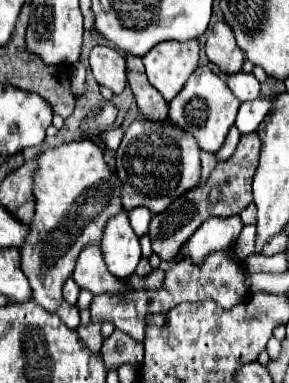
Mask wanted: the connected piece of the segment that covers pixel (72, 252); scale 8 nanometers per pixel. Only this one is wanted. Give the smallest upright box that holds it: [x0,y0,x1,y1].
[21,141,125,329]

